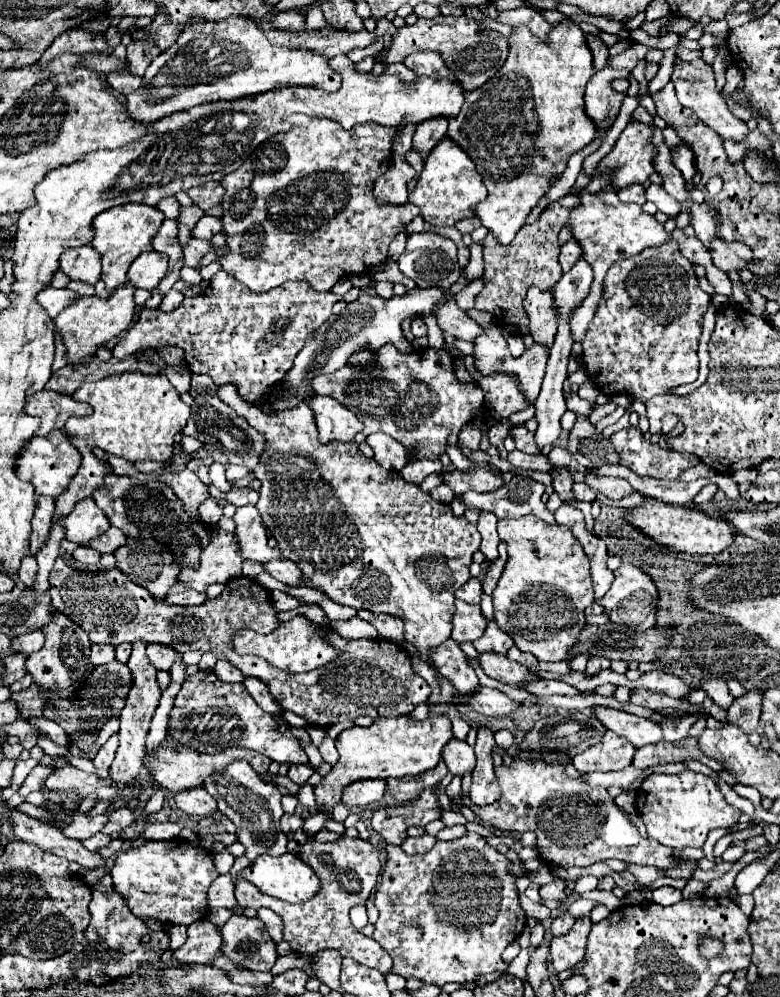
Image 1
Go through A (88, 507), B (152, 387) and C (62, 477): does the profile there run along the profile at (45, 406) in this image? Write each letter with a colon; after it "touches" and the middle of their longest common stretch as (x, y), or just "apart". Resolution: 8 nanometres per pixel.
A: apart
B: touches (79, 414)
C: touches (48, 432)

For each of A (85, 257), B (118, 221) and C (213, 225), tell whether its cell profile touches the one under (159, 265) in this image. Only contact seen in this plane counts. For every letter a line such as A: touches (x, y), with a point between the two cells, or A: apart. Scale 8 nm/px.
A: apart
B: touches (134, 260)
C: apart

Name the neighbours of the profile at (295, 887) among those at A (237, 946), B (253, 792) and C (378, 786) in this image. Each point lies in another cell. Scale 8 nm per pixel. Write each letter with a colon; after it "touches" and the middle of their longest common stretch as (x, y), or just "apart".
A: apart
B: touches (269, 855)
C: apart

